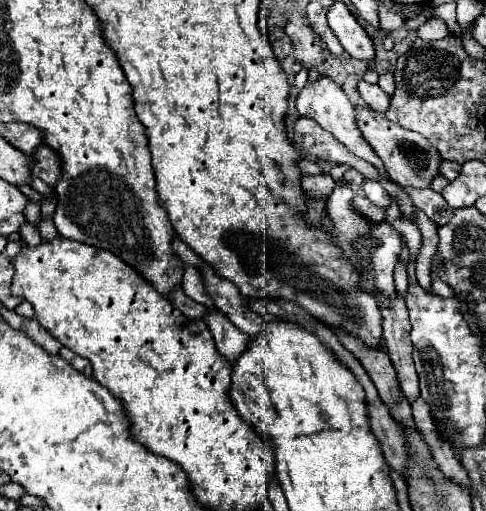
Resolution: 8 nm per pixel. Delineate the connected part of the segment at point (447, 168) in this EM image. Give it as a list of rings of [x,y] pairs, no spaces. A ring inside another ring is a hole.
[[[441,161],[439,165],[439,175],[443,175],[449,181],[453,181],[459,175],[459,171],[461,171],[461,165],[455,161]]]

